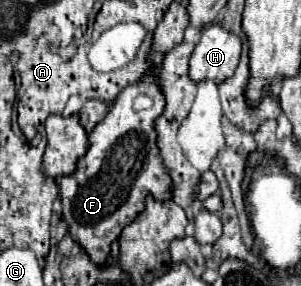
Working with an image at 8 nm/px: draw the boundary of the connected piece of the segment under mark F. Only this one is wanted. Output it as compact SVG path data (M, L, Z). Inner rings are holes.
M149 72L139 84L121 92L103 122L99 122L89 134L91 146L77 162L75 174L59 180L63 218L69 222L69 234L87 250L95 264L103 264L107 260L111 242L115 242L121 230L145 208L147 194L155 196L157 200L171 198L171 178L159 160L159 150L155 144L153 120L159 116L159 112L163 112L163 94L155 82L157 76ZM139 96L147 96L151 104L141 108L141 104L137 104Z

